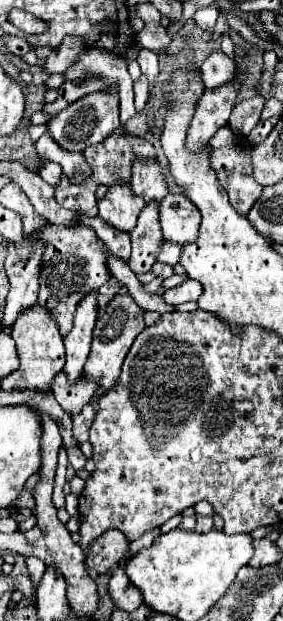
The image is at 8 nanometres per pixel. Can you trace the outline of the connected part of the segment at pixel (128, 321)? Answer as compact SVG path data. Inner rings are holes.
M116 294L108 302L106 312L96 322L96 328L94 328L94 334L92 334L92 350L90 350L88 362L84 366L84 374L90 380L96 380L100 384L98 394L94 398L98 398L100 394L104 394L106 390L110 390L116 384L116 380L120 376L120 366L124 362L124 356L130 350L136 334L144 326L146 326L144 324L144 310L134 302L134 298L130 294Z

